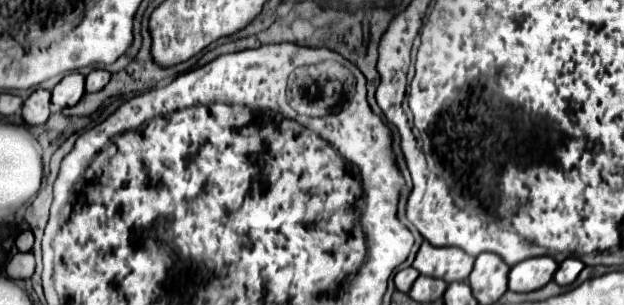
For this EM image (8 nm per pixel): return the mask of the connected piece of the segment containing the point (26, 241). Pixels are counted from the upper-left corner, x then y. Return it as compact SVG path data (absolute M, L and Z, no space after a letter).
M22 231L22 233L16 237L16 247L18 247L18 251L30 251L30 249L32 249L32 243L34 243L32 231Z

